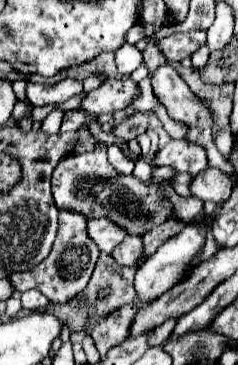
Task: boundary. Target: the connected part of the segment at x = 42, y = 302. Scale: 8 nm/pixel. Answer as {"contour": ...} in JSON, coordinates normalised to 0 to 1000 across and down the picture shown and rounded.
{"contour":[[[126,792],[109,803],[92,803],[92,841],[101,847],[185,847],[202,836],[202,819],[151,797],[151,792]]]}

